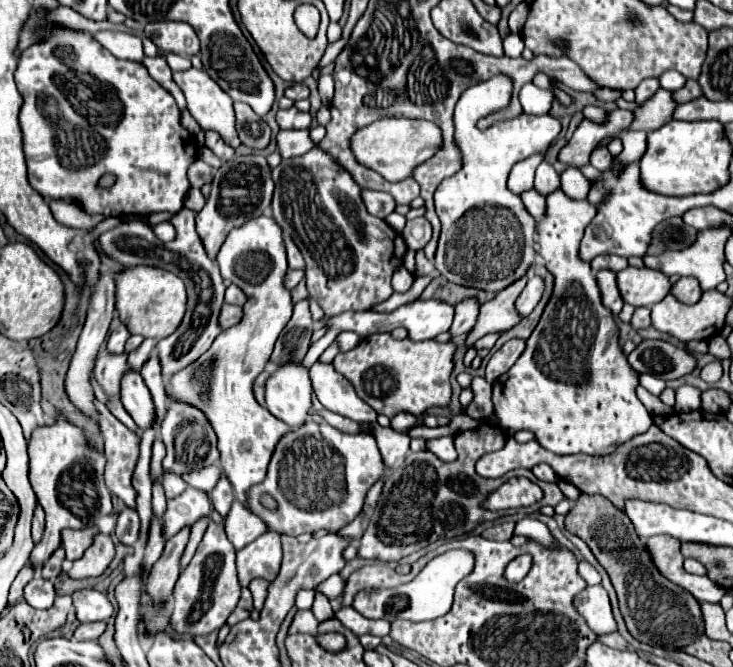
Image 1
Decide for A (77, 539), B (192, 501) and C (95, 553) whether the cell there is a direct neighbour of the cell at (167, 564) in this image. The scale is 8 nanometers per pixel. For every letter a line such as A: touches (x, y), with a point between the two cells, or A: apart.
A: apart
B: touches (177, 533)
C: apart

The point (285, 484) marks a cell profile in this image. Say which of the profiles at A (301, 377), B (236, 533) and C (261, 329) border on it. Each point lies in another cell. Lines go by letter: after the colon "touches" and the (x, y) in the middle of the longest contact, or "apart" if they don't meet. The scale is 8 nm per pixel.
A: touches (301, 425)
B: touches (261, 518)
C: touches (267, 469)

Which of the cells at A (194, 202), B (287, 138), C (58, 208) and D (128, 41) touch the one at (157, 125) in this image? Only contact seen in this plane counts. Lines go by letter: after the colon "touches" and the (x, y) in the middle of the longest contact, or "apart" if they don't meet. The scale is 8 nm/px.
A: touches (185, 196)
B: apart
C: touches (78, 206)
D: touches (111, 52)

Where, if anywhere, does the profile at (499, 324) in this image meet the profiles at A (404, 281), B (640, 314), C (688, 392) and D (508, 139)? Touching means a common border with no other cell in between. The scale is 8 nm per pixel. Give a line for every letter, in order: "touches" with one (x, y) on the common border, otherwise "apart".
A: apart
B: apart
C: apart
D: touches (511, 283)

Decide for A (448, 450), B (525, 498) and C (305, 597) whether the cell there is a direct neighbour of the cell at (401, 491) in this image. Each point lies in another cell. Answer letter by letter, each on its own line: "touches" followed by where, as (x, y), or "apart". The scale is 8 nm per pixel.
A: touches (444, 460)
B: touches (499, 487)
C: apart

